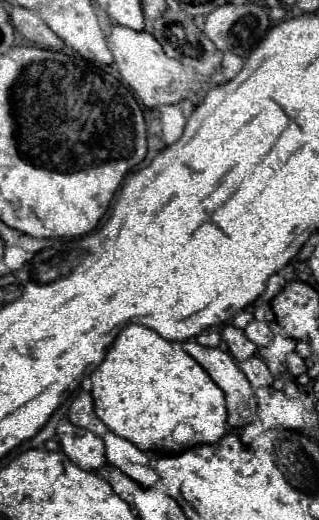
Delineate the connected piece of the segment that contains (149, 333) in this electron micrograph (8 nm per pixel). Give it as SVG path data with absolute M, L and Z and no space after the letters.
M127 324L113 344L107 348L103 362L91 374L91 396L95 416L117 436L133 442L143 452L157 456L175 456L200 444L215 444L225 434L225 404L221 388L209 378L209 374L177 344L161 338L147 326Z

